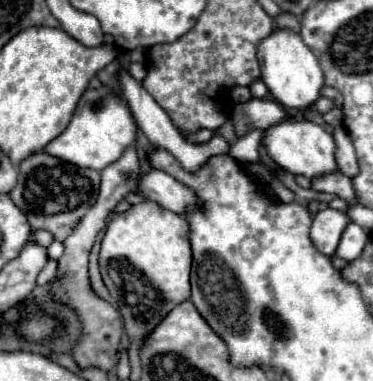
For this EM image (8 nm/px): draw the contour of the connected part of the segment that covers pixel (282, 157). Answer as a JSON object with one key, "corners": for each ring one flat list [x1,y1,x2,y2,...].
{"corners":[[289,114,269,126,267,130,263,130,263,138,261,138,267,154,285,170,291,174,301,174,307,178,317,178,321,174,333,172,337,170,337,162,335,162,335,140,333,136,319,124,311,122,311,120,295,120]]}

